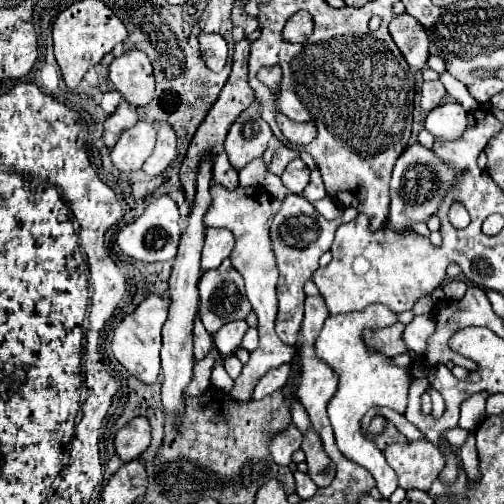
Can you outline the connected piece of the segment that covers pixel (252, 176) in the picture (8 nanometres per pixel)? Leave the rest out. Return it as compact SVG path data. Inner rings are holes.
M262 157L250 161L242 171L240 171L240 185L248 185L248 187L256 187L256 185L264 185L264 177L266 177L266 163Z

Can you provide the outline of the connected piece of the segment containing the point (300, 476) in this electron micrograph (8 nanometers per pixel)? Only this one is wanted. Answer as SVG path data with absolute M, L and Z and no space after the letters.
M296 471L294 479L296 479L296 493L300 495L300 499L310 499L316 493L318 487L312 483L312 479L306 473Z

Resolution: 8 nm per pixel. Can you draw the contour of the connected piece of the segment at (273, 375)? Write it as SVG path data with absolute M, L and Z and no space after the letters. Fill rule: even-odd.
M280 365L280 367L276 367L276 369L270 369L270 371L264 373L264 375L260 377L260 381L256 383L254 393L252 393L252 399L254 399L254 401L264 399L264 397L270 395L272 391L284 387L286 381L288 381L288 375L290 375L290 365Z

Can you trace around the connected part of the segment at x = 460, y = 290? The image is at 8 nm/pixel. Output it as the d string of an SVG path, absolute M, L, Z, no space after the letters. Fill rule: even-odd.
M452 281L452 283L448 283L448 285L444 285L444 293L446 293L446 299L448 301L458 301L458 299L462 299L464 297L464 293L466 293L466 283L464 281Z

